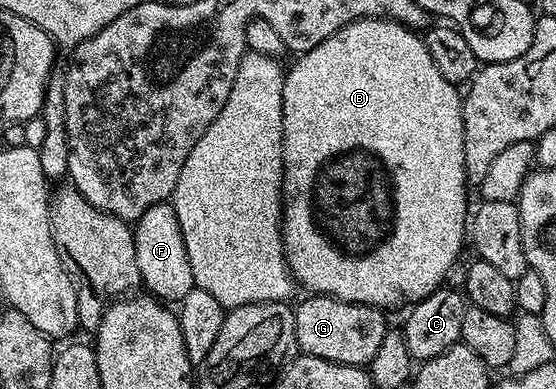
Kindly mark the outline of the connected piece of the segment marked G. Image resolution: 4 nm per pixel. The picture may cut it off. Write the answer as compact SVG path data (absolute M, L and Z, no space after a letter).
M310 295L307 298L307 301L300 302L294 309L294 326L296 327L299 350L305 356L328 359L332 363L359 367L369 366L377 349L380 348L380 342L384 340L384 335L388 332L387 314L383 310L377 309L375 305L361 305L360 303L341 301L335 297L321 295Z

